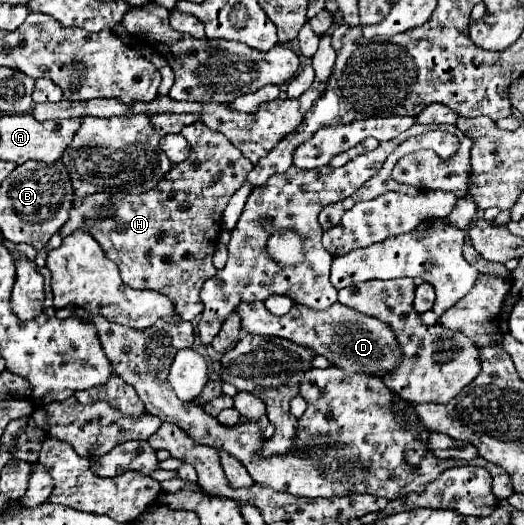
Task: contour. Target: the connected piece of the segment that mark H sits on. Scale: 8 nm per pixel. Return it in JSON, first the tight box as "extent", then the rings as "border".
{"extent":[60,123,254,321],"border":[[[202,123],[184,127],[182,135],[192,145],[190,157],[174,165],[156,189],[140,195],[96,193],[78,199],[60,235],[68,237],[78,229],[90,233],[106,257],[118,265],[128,287],[152,289],[170,297],[176,313],[184,321],[192,321],[204,311],[200,299],[202,283],[216,275],[212,255],[222,231],[222,211],[254,165],[230,139],[202,127]]]}

